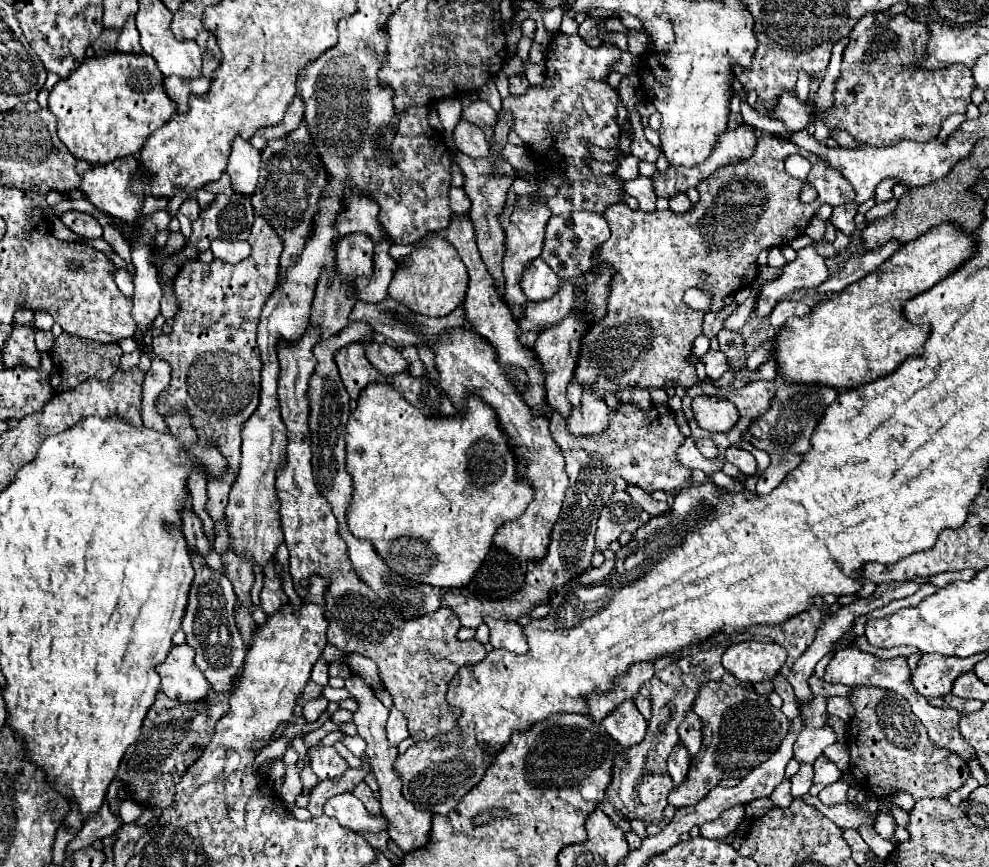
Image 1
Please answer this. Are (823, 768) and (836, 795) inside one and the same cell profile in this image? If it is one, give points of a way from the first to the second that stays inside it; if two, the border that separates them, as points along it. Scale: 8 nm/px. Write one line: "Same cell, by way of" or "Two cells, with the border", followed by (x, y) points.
Two cells, with the border (817, 796), (824, 788), (826, 788), (826, 786), (829, 786), (830, 784), (837, 782), (841, 777), (845, 775)

